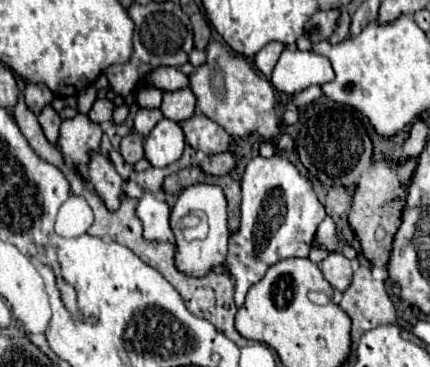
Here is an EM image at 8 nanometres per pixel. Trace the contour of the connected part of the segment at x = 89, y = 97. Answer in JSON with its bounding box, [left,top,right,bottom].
[78,86,96,114]

